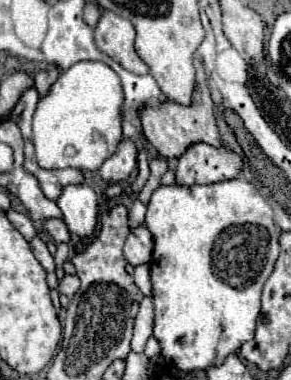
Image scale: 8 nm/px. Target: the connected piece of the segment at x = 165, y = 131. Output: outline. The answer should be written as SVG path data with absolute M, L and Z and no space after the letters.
M196 57L196 89L194 89L192 105L184 107L172 101L164 101L158 109L144 107L140 119L142 119L144 137L150 141L150 145L156 149L160 157L166 157L166 159L180 157L190 145L196 145L196 143L208 143L212 147L222 147L220 131L214 119L214 103L208 91L208 75L204 71L204 63L198 57Z

